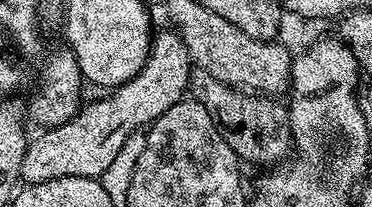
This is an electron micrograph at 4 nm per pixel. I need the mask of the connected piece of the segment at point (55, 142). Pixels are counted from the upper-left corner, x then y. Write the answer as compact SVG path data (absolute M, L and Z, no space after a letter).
M158 30L154 34L147 61L140 73L131 77L131 81L106 94L109 95L106 99L86 102L63 125L42 130L38 139L28 140L20 176L26 184L55 181L64 175L98 178L114 160L129 134L140 132L167 113L171 105L186 98L191 74L189 51L176 30L168 30Z

